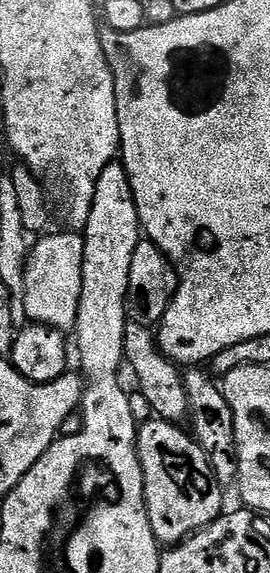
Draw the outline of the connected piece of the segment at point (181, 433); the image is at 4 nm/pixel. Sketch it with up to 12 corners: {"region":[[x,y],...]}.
{"region":[[139,423],[150,528],[177,546],[225,491],[183,425]]}

